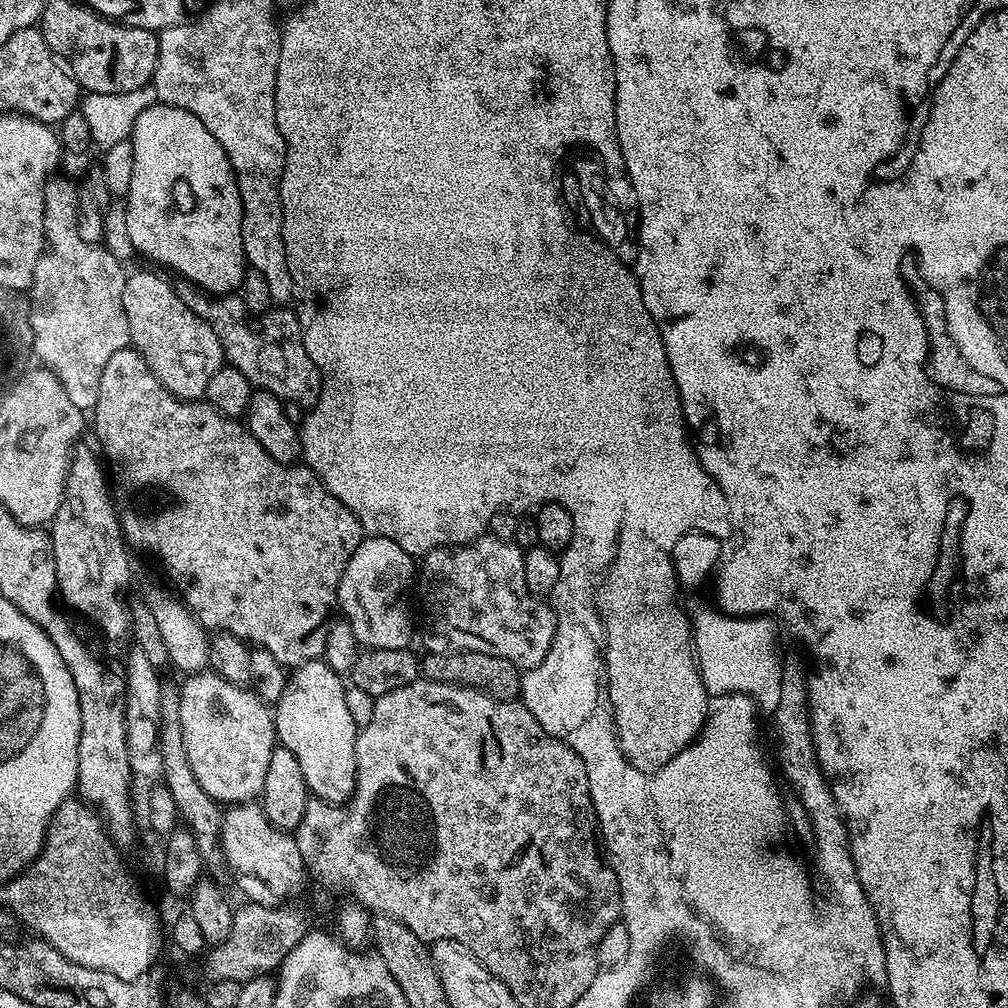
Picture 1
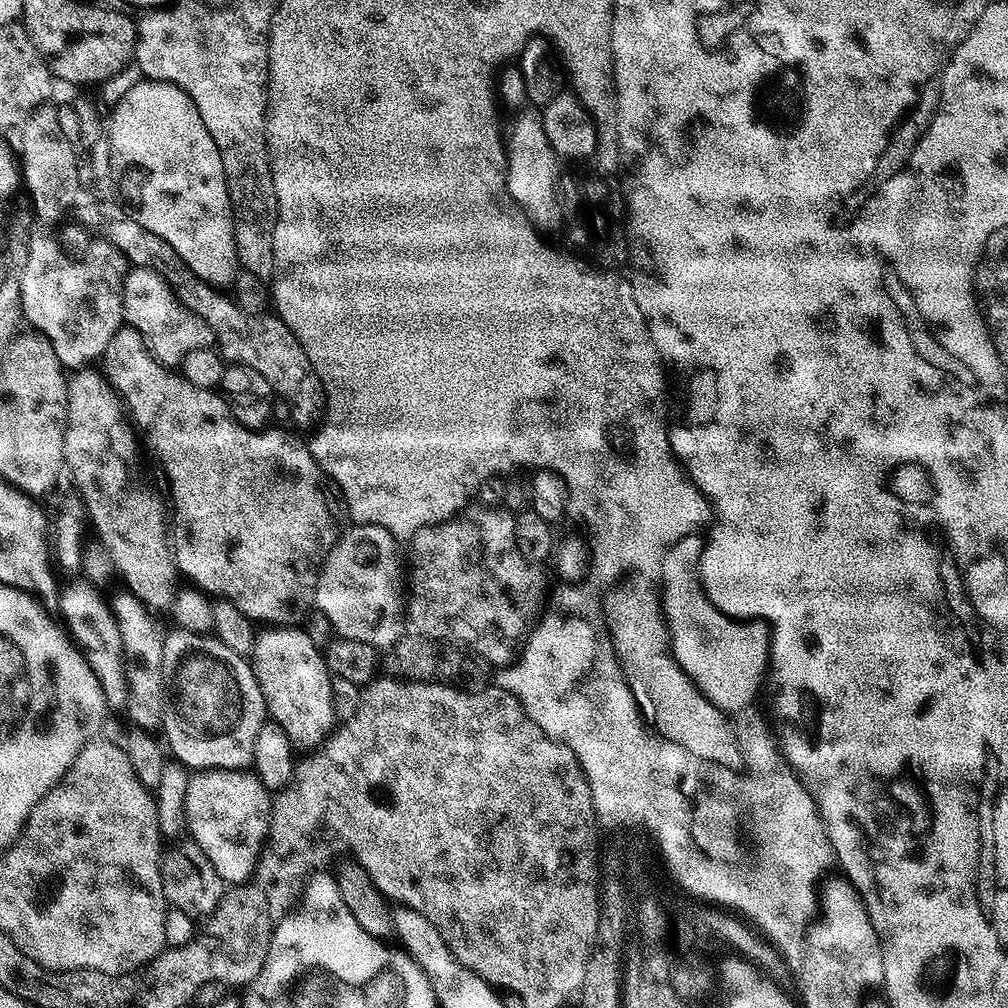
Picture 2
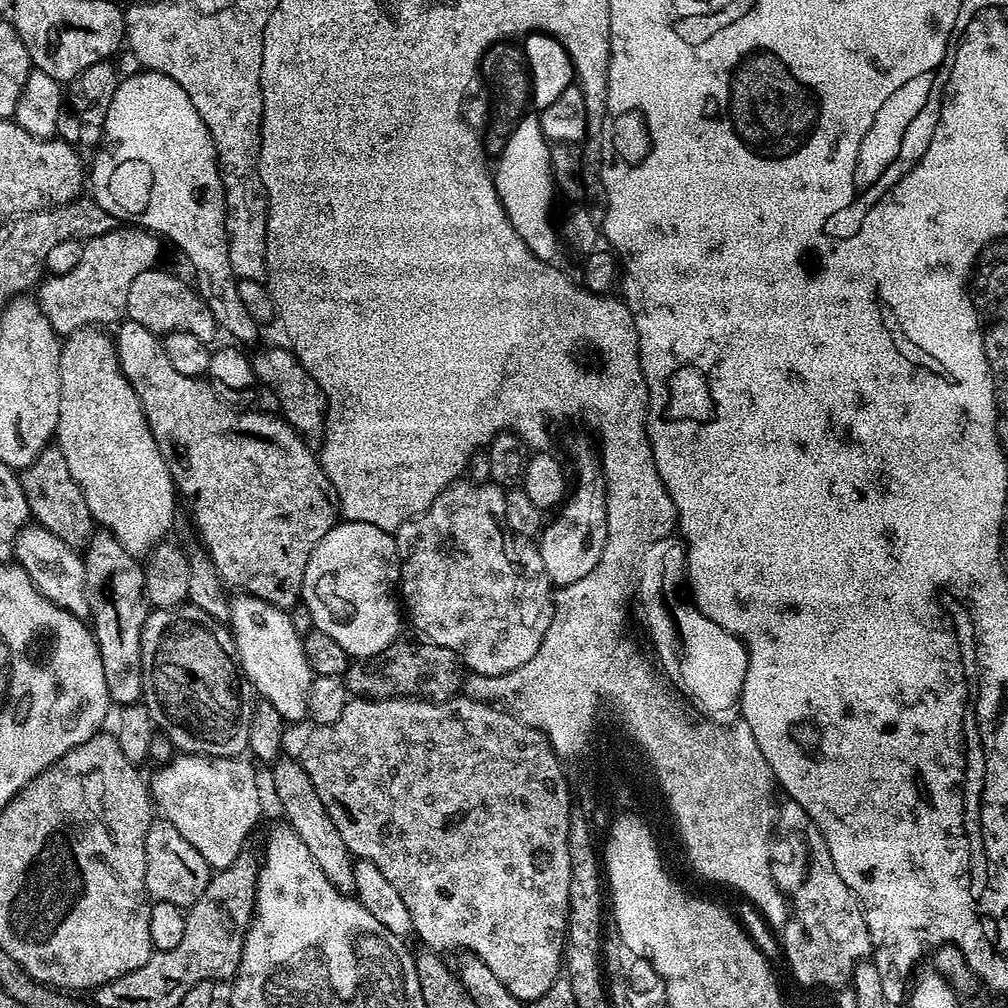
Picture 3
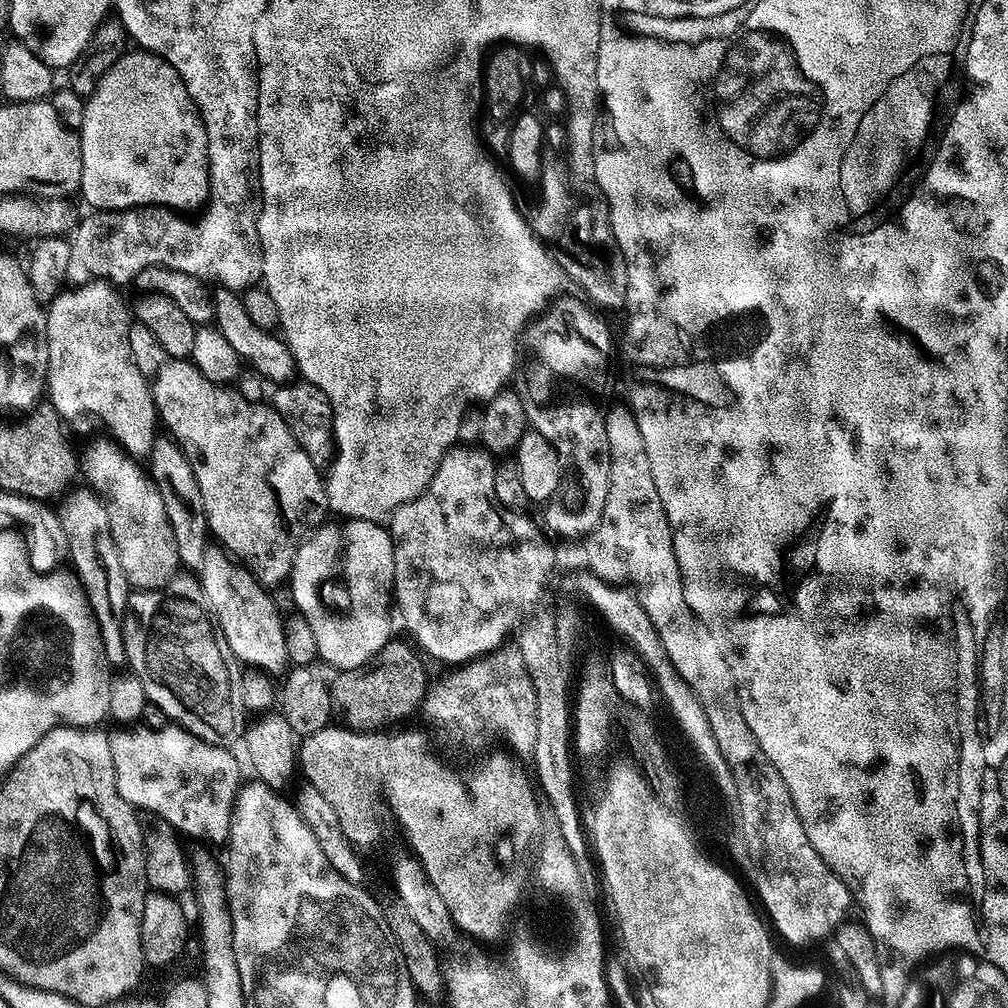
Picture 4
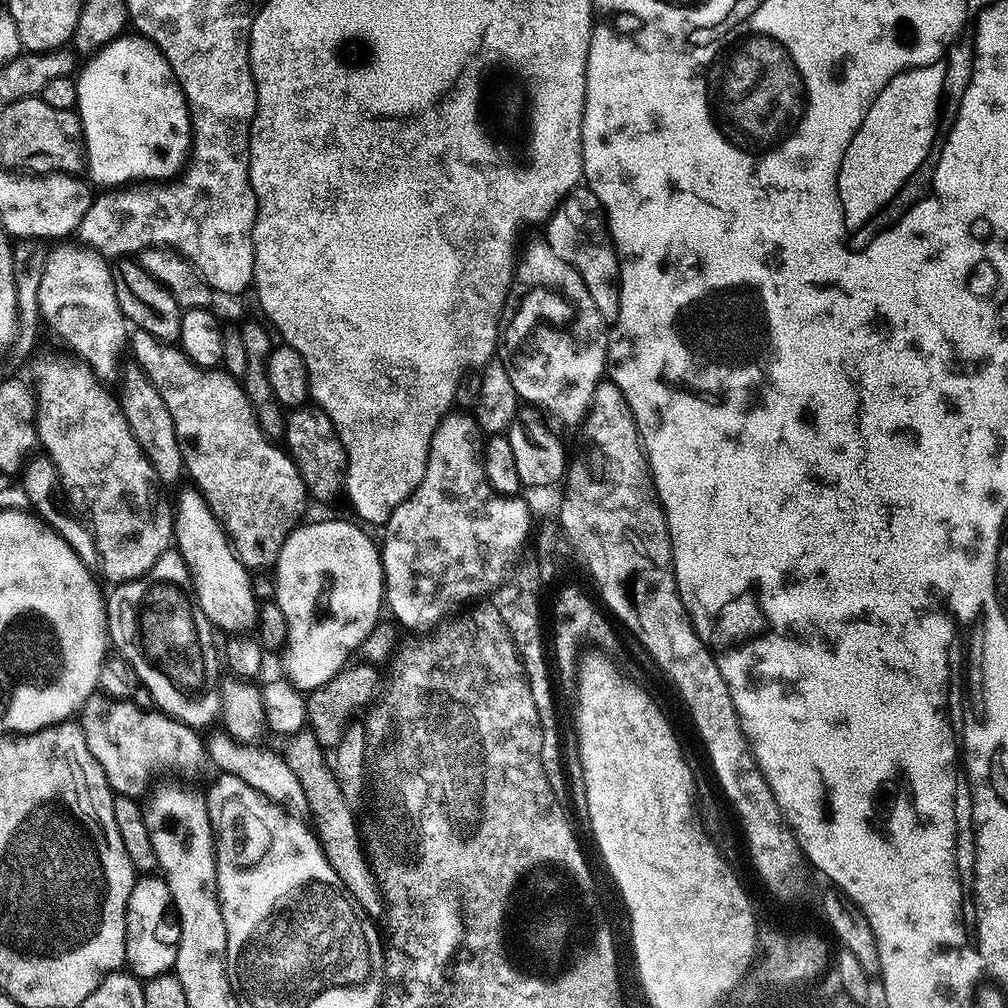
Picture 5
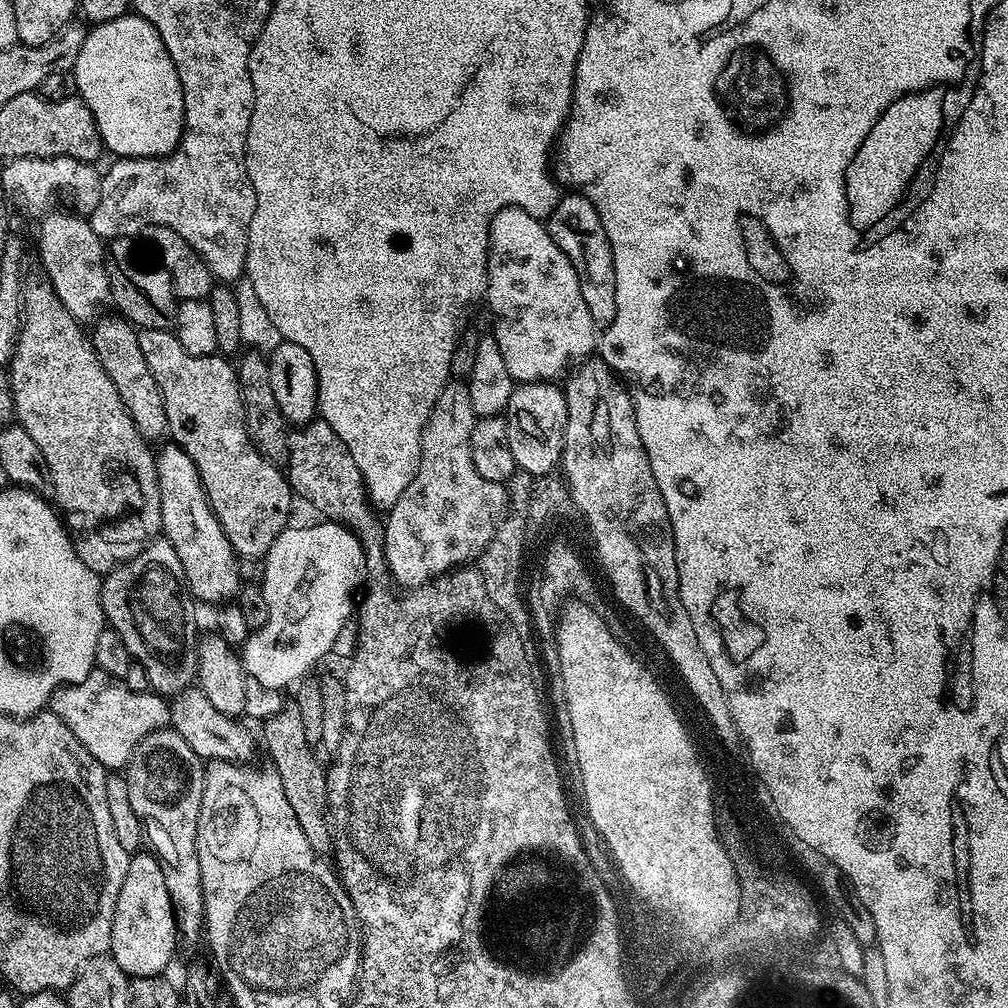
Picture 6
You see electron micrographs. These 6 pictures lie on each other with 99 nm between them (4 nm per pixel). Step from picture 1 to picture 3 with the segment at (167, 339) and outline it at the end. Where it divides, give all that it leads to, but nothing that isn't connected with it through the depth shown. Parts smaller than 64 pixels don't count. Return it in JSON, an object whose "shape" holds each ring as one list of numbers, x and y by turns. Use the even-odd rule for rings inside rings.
{"shape":[[159,267,147,268,140,272,134,282,130,282,130,290,126,294,124,311,127,319,138,322,138,326,146,326,146,330,157,334,169,332,189,332,194,338,212,342,218,333,218,325,214,314,208,309,208,303,201,298,199,291,191,283,183,284,176,276,168,272,159,272]]}

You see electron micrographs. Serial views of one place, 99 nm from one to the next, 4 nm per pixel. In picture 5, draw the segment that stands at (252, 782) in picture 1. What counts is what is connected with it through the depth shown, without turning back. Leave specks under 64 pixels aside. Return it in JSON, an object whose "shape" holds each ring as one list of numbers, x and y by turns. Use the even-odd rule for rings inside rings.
{"shape":[[175,550,164,552,144,576,115,585,111,590,106,596,111,647,127,660,143,688,150,690,153,705,163,715,197,730,204,730,215,720,217,723,221,719,220,693,204,692,208,680,204,661,208,656,196,625,198,609,182,554]]}

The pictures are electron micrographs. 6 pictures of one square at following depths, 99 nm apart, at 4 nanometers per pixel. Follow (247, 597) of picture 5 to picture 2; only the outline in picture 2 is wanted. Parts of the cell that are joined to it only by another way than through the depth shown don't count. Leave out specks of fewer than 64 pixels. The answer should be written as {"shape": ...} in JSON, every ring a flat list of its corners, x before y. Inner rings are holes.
{"shape":[[268,626,263,630,256,633,251,659,267,715,271,723,277,724,292,739,293,745,308,748,304,750,315,749,323,745,338,724,332,701,334,677,324,661,323,651,316,649,315,642,301,627]]}

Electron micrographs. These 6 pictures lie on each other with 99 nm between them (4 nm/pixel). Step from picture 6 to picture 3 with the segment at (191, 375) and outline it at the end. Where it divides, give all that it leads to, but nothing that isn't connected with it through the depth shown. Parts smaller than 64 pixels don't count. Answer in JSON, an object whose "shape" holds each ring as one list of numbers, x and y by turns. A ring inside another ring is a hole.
{"shape":[[125,319,116,330,114,339,122,374,130,382,130,386,135,390,138,399,140,399,146,422,154,434,156,445,160,448,160,452,168,462,168,468,172,472,172,479,179,495,183,499,184,496,188,499,188,508,192,511,192,520,196,523,197,530,200,531,201,542,204,543,202,545,203,551,212,559,212,565,220,573,221,580,224,581,225,585,232,587,233,584,236,590,239,590,241,593,257,596,266,602,270,602,275,608,292,610,295,604,299,605,301,603,300,591,304,585,304,567,310,562,310,554,314,550,314,546,318,546,318,542,322,542,322,538,326,538,329,530,338,523,338,504,334,499,332,483,326,479,317,453,309,445,305,444,301,436,280,416,267,416,267,414,259,410,239,412,238,409,231,408,219,396,221,393,211,383,195,376,178,374,178,370,174,370,174,366,170,366,170,358,166,358,161,337,155,332,146,330,146,326,138,326,138,322]]}

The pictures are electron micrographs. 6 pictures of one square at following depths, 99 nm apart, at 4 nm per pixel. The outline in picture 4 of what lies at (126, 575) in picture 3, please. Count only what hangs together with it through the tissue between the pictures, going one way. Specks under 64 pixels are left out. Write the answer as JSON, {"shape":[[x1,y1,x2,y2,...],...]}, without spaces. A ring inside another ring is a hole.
{"shape":[[87,487,84,488,78,489,71,499,65,500,60,525,68,539,70,564,72,560,73,566,76,567,75,579,82,589,82,594,88,599,92,614,100,626,103,659,107,663,109,660,112,664,123,665,125,663,124,638,117,628,128,610,130,585,122,570,122,562,118,558,116,548,112,545,112,535,108,529,109,515,96,499,95,493],[115,628,116,632,112,632]]}

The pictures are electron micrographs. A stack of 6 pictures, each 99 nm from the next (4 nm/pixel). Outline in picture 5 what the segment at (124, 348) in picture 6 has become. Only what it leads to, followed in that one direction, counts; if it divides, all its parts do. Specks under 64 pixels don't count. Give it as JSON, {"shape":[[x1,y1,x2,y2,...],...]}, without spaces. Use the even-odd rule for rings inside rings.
{"shape":[[138,366,125,369,127,391,120,396,124,417,150,466,154,466,156,476,161,485,176,484,180,476,185,475,182,450,178,446,178,438,174,430,174,418,170,418,170,410,166,410,166,402,162,402,162,394,148,381,148,376]]}

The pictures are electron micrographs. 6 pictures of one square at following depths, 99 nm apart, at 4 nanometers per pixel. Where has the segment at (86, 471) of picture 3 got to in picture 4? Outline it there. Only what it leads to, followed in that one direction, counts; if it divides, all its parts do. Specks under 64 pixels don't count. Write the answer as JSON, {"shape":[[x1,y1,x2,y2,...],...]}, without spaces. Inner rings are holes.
{"shape":[[89,282,81,286,73,287,73,289,73,292,68,292,69,290,61,291,58,296,53,298,51,303,47,305,46,315,44,317,44,339,42,344,46,349,46,392,49,397,52,395,52,397,50,397,50,403,64,422,76,420,79,416,93,416,94,419,101,420,101,422,104,423,105,430,109,432,107,435,111,437,128,456,132,458,141,458,140,456,147,457,152,451,152,441,157,439,158,436,158,417,149,381,138,370,138,366,134,363,132,355,130,354,130,334,128,333,130,327,129,305,127,308,127,306,124,305,123,298,116,293,119,291,106,282]]}

